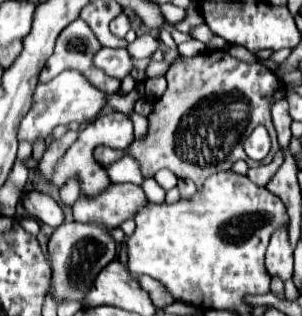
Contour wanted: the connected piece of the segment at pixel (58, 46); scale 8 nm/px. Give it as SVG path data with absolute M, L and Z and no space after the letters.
M81 18L73 20L73 22L59 34L59 38L57 38L57 42L55 42L55 50L53 50L51 58L47 60L47 64L43 66L41 74L39 74L39 82L49 82L49 80L53 80L57 74L61 74L63 70L71 68L71 70L79 70L93 86L97 86L97 88L103 90L105 94L117 92L119 86L121 86L121 82L119 82L117 78L111 78L111 76L103 74L103 70L99 70L97 66L93 66L93 56L99 52L99 48L101 48L101 44L99 44L99 40L95 38L95 34L91 32L91 28L89 28Z

